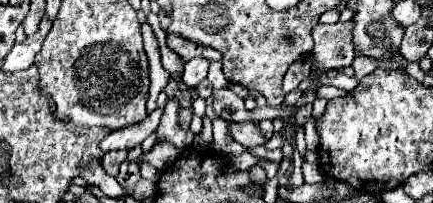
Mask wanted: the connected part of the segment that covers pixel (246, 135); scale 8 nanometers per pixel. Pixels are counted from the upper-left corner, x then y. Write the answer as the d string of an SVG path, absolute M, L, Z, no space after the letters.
M251 121L245 123L229 123L231 135L237 143L241 143L245 149L255 149L259 145L265 145L267 139L263 137L263 133L259 131L259 127Z

